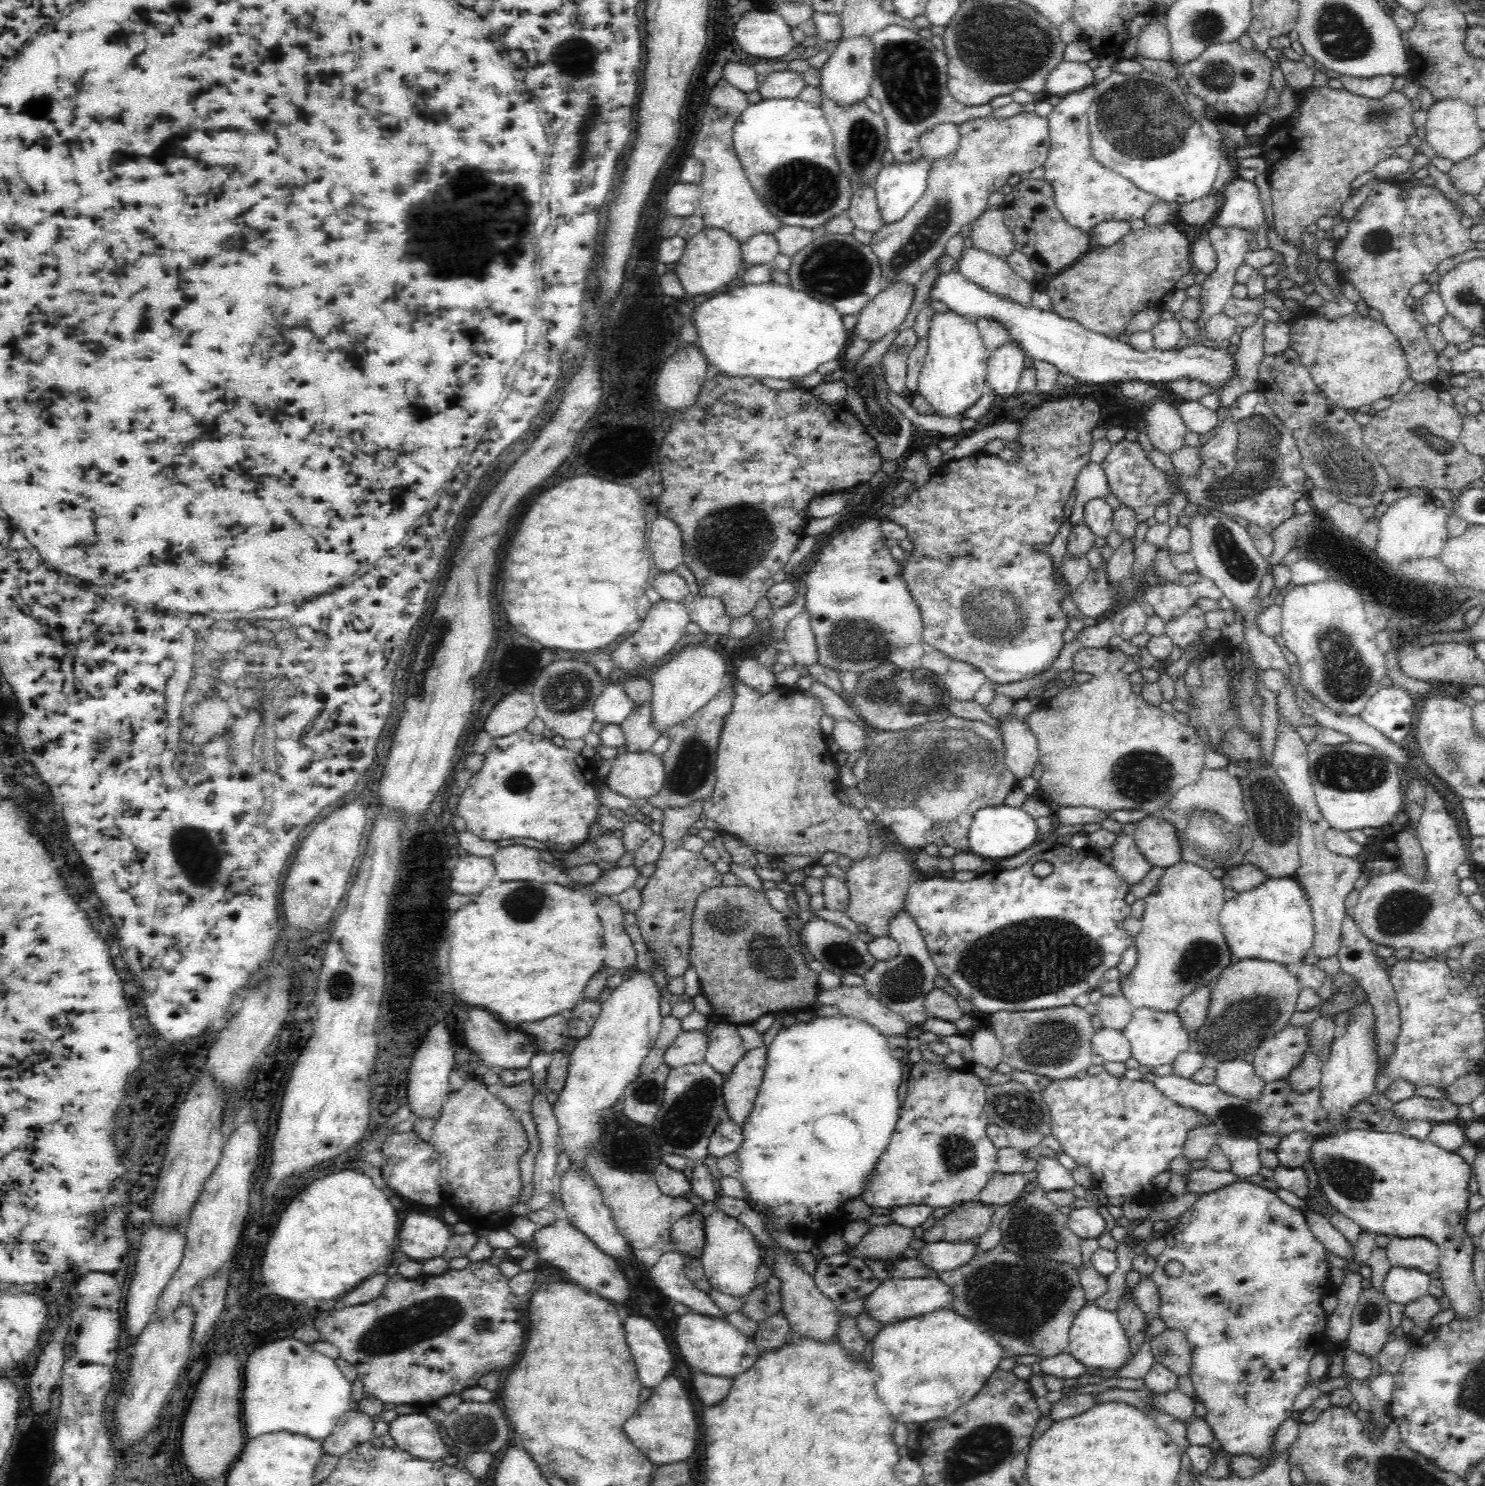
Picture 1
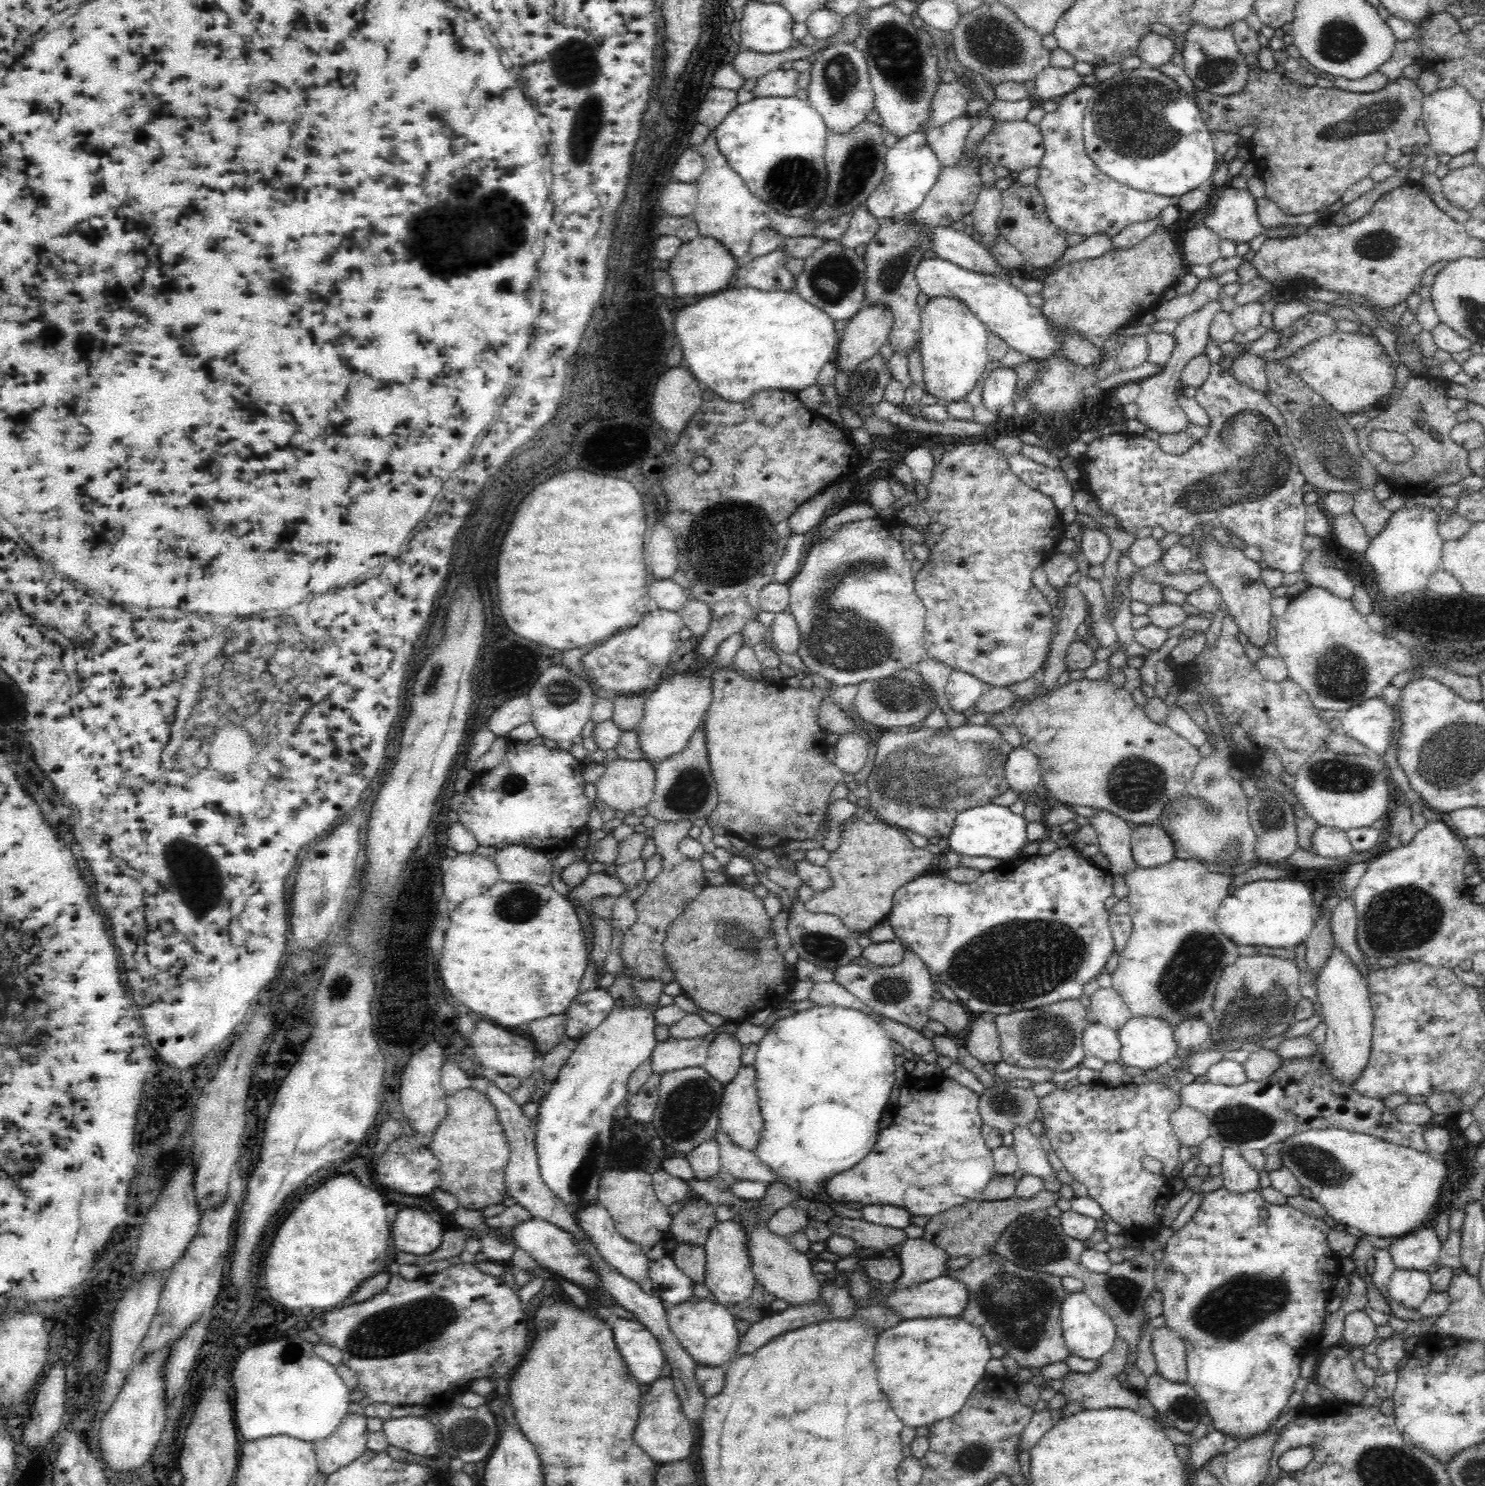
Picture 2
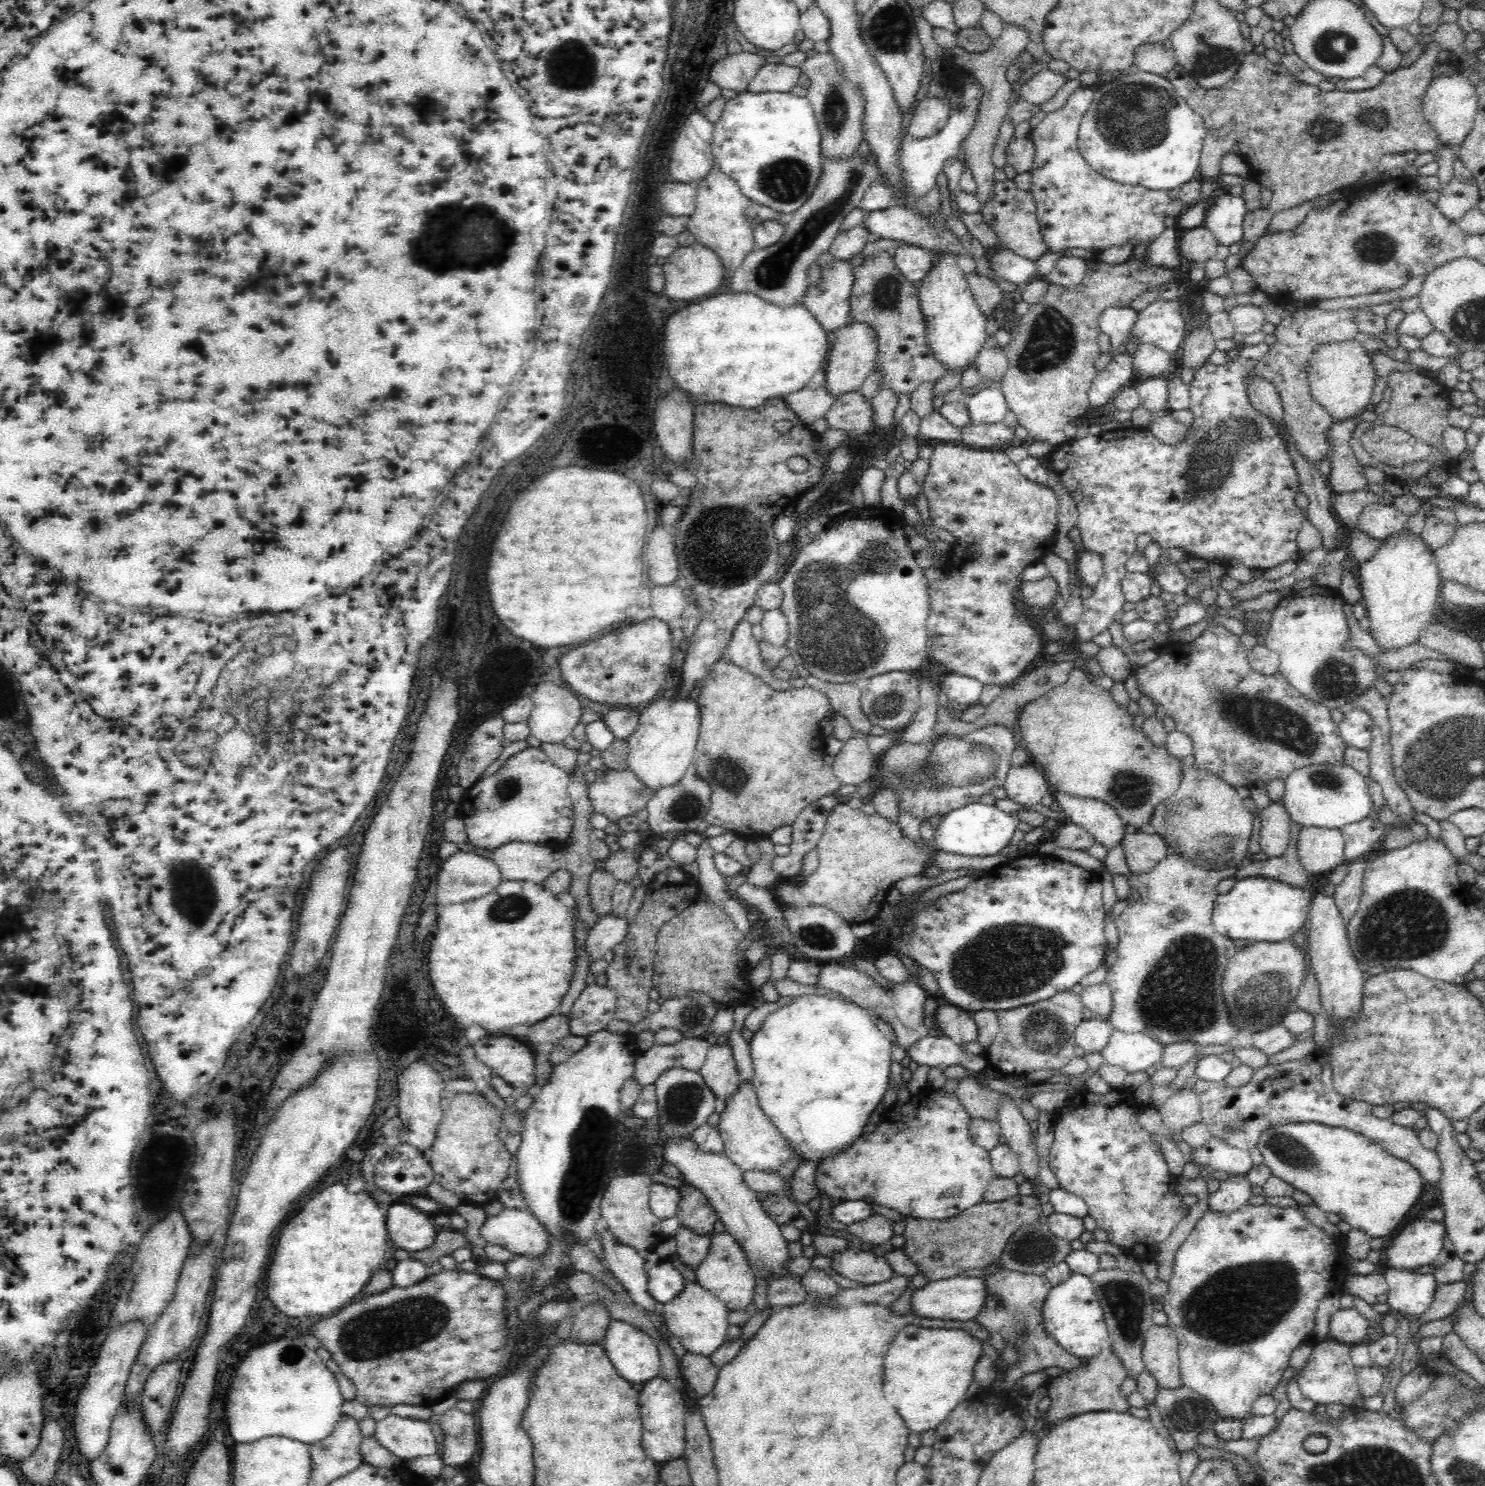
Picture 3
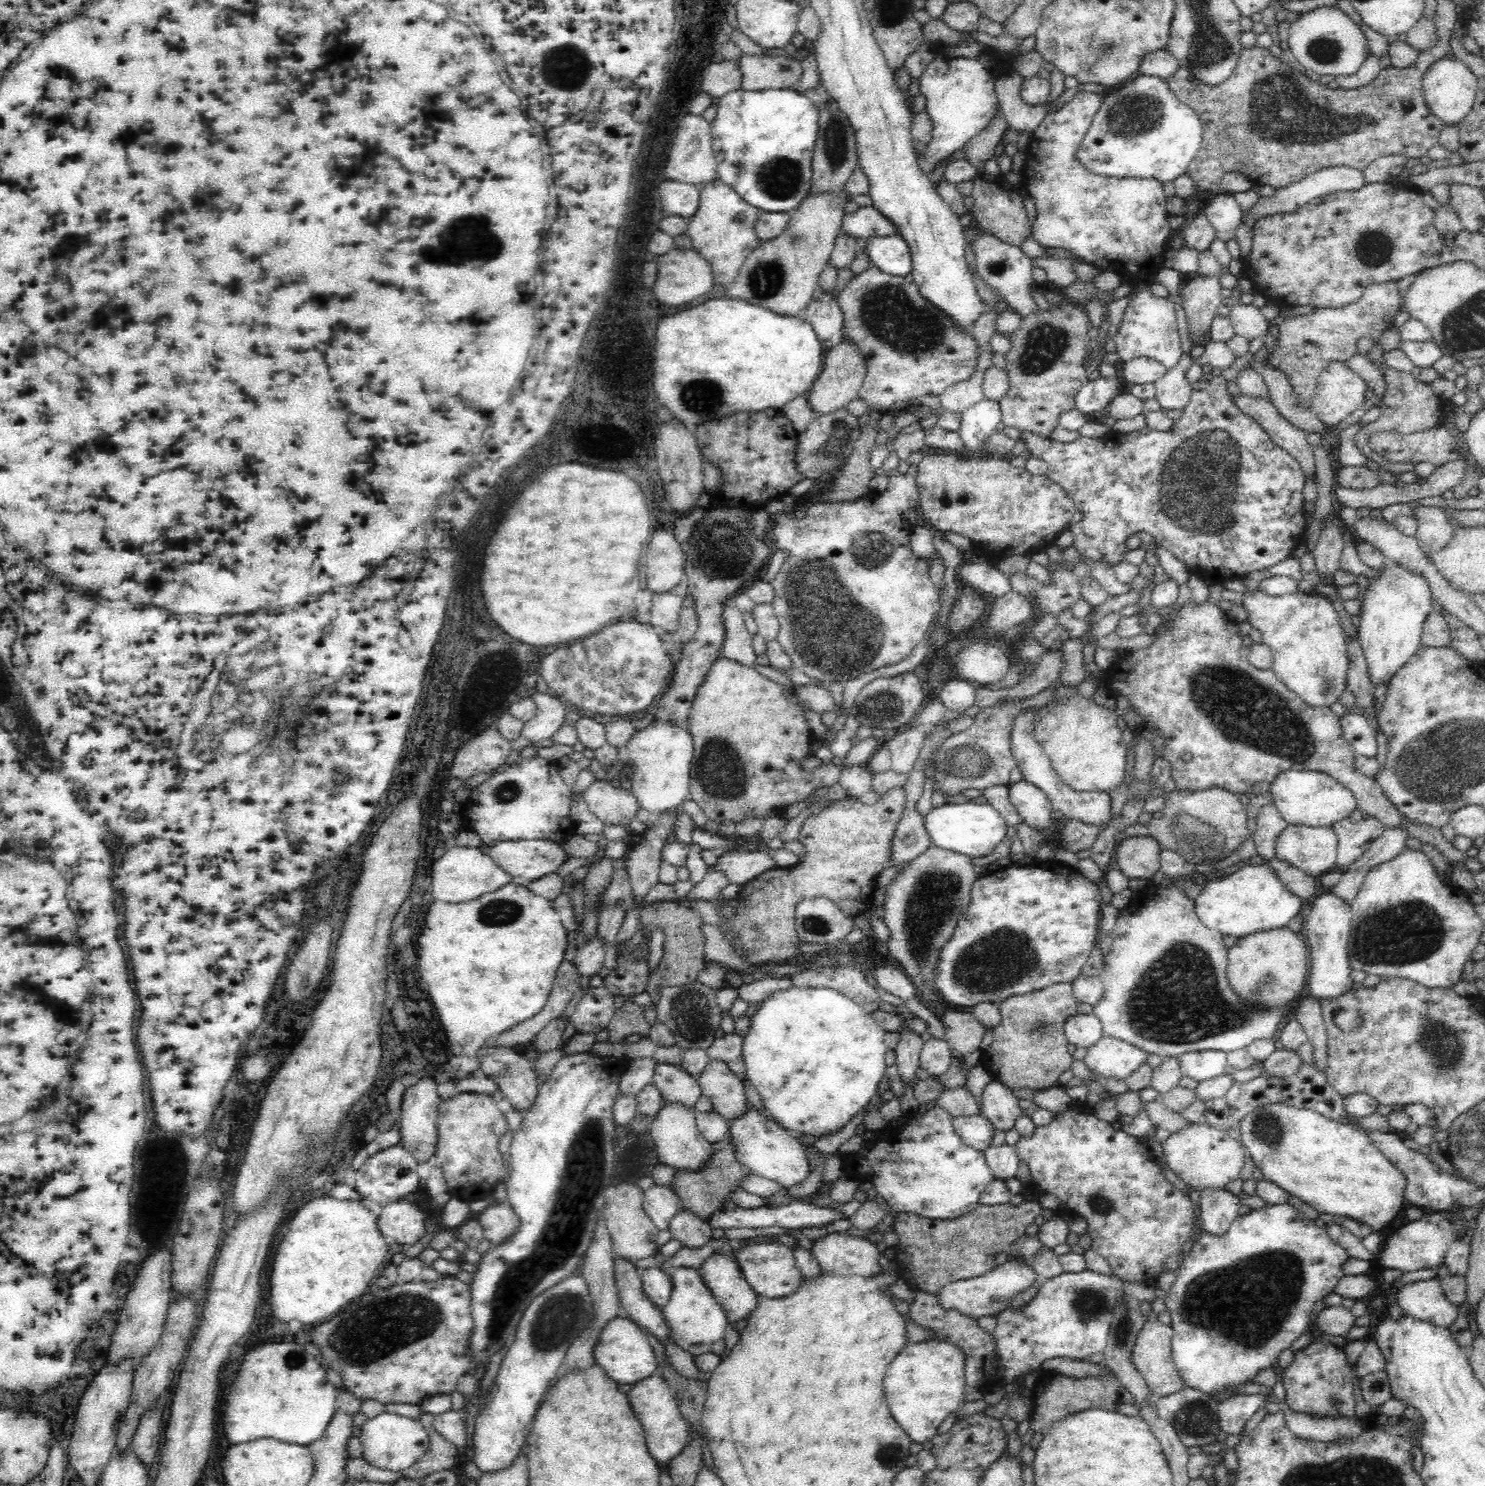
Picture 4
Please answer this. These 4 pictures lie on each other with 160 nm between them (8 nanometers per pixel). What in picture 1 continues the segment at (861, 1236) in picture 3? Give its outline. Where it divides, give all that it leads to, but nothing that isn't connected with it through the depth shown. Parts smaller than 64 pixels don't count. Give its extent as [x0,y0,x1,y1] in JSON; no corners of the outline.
[855,1222,914,1262]

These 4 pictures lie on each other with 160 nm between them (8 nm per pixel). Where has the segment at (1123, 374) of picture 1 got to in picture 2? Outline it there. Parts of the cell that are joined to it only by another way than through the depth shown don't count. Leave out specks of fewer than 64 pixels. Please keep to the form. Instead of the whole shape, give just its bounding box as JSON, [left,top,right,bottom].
[914,256,1106,366]

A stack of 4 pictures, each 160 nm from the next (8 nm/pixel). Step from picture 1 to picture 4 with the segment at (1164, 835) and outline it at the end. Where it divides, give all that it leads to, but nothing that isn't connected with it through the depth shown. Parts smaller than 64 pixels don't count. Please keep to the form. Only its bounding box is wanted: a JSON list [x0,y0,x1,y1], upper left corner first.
[1113,836,1160,884]

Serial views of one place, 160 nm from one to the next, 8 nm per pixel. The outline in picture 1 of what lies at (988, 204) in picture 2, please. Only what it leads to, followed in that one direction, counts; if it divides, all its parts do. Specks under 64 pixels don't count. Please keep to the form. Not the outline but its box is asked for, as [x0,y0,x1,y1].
[969,205,1015,260]

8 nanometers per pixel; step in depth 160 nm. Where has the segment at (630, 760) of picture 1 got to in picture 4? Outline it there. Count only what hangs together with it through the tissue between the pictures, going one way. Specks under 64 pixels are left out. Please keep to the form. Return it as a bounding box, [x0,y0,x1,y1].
[582,780,638,826]

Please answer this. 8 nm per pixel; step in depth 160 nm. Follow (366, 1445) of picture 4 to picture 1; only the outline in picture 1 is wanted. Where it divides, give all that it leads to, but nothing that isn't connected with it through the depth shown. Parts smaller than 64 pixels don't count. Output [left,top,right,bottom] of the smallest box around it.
[388,1414,448,1462]

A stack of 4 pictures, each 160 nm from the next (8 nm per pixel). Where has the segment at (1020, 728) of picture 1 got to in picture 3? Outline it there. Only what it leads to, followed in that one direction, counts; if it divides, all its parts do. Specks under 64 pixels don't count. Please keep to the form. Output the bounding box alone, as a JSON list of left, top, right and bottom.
[1003,763,1051,808]

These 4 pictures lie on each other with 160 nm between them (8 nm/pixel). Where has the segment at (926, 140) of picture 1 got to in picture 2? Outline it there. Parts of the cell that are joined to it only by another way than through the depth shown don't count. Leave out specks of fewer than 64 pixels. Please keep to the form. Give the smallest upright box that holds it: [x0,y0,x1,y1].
[924,114,976,167]

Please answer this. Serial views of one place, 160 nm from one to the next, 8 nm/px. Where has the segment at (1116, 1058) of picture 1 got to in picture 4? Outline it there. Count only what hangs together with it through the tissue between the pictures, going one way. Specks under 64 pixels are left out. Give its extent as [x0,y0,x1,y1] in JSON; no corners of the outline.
[1064,1013,1102,1048]

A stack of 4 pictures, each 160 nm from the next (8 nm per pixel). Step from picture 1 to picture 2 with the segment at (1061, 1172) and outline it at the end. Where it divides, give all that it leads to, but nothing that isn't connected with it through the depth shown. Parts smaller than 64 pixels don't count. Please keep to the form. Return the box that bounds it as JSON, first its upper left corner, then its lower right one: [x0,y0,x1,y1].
[1012,1124,1061,1193]

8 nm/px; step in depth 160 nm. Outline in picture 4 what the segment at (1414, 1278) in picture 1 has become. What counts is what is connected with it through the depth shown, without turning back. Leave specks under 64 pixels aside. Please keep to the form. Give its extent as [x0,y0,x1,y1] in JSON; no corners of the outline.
[1391,1278,1461,1328]

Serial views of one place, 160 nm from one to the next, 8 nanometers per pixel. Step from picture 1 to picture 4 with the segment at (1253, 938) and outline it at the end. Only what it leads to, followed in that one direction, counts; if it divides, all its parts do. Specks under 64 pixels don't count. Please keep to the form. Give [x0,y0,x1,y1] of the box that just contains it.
[1193,859,1308,939]

